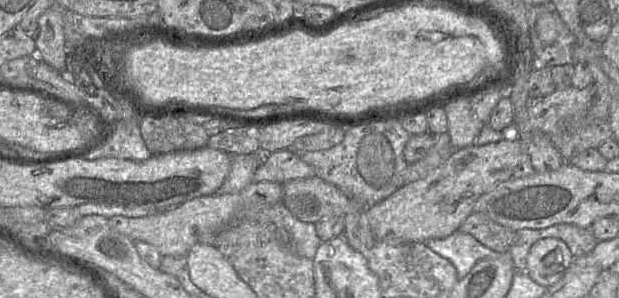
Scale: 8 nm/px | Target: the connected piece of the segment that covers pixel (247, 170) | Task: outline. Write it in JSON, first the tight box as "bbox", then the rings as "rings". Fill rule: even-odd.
{"bbox":[214,152,264,194],"rings":[[[259,152],[231,155],[231,168],[223,184],[214,194],[233,194],[254,182],[254,172],[262,164],[264,154]]]}

